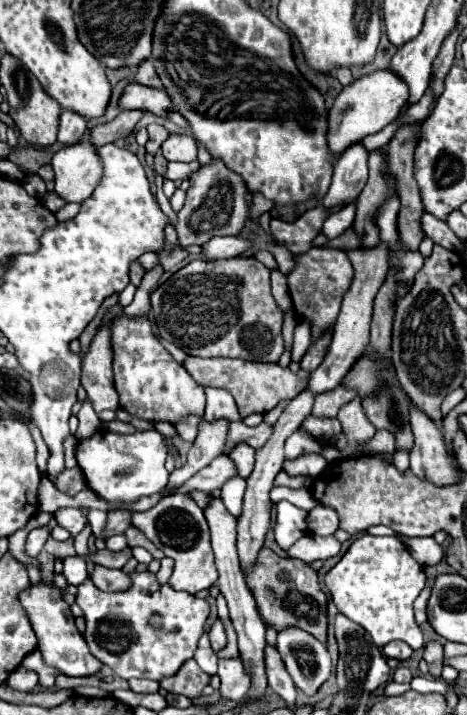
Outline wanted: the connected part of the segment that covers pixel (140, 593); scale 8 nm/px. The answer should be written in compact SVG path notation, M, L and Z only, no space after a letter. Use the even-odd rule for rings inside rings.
M129 572L131 588L121 592L103 592L89 578L77 586L75 604L83 610L87 620L85 642L91 654L107 664L117 676L161 680L177 672L177 668L193 658L193 650L209 618L209 602L193 594L177 592L169 584L159 584L153 572ZM159 612L163 616L163 630L153 634L149 616Z

